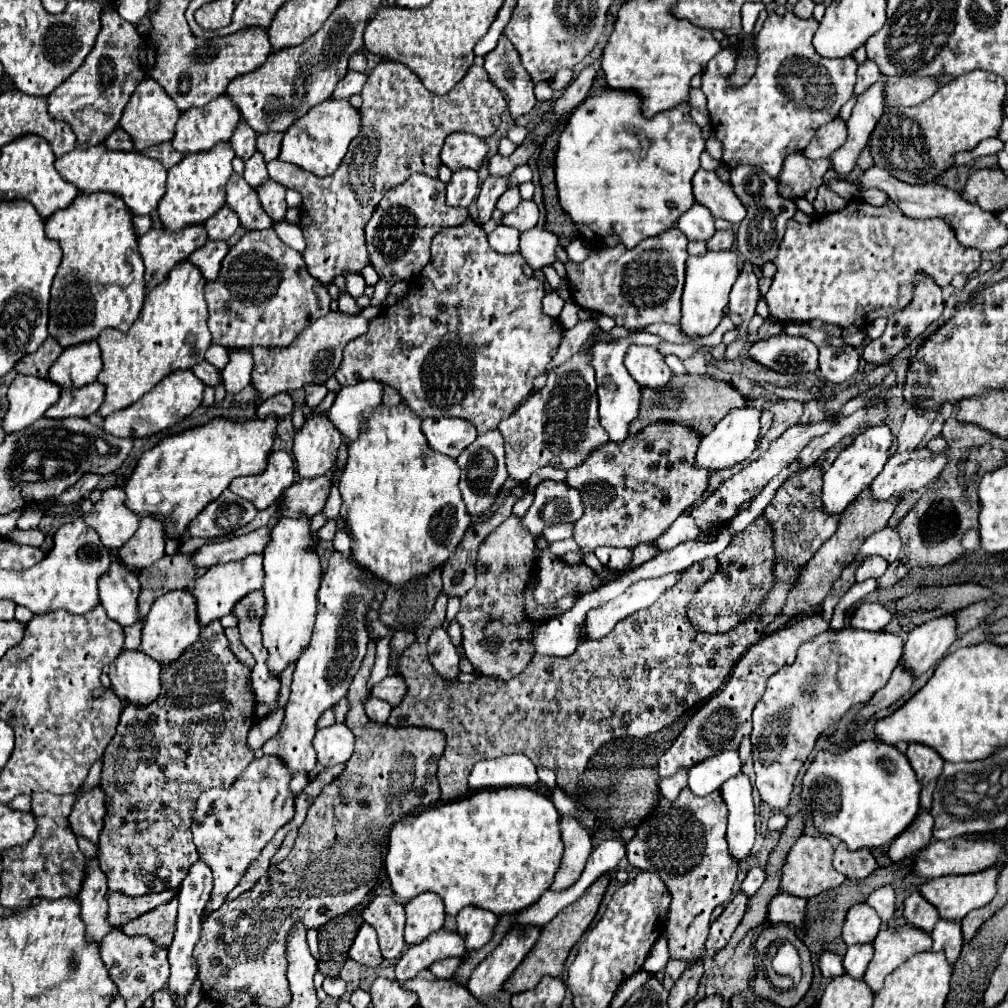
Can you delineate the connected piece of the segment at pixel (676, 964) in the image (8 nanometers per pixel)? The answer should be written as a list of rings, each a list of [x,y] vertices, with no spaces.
[[[670,960],[670,962],[668,962],[668,966],[666,966],[666,976],[664,976],[664,982],[662,982],[666,990],[670,990],[670,988],[676,984],[676,980],[682,976],[684,968],[686,968],[686,962],[680,962],[680,960]]]

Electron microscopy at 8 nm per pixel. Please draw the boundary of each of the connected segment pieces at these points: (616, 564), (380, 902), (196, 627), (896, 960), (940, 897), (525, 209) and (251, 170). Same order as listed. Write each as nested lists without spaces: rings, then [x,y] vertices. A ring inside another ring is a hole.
[[[604,546],[604,548],[596,548],[594,552],[598,556],[598,560],[602,564],[606,564],[608,568],[612,570],[626,570],[628,564],[630,564],[630,558],[632,558],[632,552],[628,548],[610,548],[610,546]]]
[[[376,896],[362,912],[366,924],[378,932],[382,956],[396,960],[406,948],[404,942],[404,906],[392,896]]]
[[[190,590],[168,592],[152,604],[144,620],[140,652],[154,658],[160,666],[170,666],[180,658],[182,652],[188,650],[188,646],[192,646],[198,640],[198,636],[200,636],[200,624],[196,620],[196,600],[190,594]]]
[[[906,924],[902,928],[880,930],[872,944],[874,944],[874,958],[870,960],[862,980],[870,986],[874,994],[878,994],[884,976],[894,972],[902,962],[910,960],[914,954],[930,950],[932,938],[930,934],[924,934],[918,928],[910,928]]]
[[[982,870],[978,874],[966,874],[966,876],[944,876],[926,880],[918,886],[918,892],[938,910],[938,916],[942,920],[962,920],[970,910],[976,910],[980,906],[986,906],[996,896],[996,878],[998,870]]]
[[[522,200],[522,204],[516,210],[512,210],[510,214],[506,214],[502,218],[502,224],[524,232],[524,230],[530,230],[530,228],[536,226],[538,216],[540,216],[538,206],[532,200]]]
[[[256,152],[250,160],[246,160],[246,170],[244,170],[244,180],[254,188],[258,190],[260,184],[264,184],[264,180],[268,178],[268,172],[266,172],[266,162],[264,158],[260,156],[260,152]]]

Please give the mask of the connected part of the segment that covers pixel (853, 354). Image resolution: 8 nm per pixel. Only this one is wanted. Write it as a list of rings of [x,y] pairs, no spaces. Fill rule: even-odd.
[[[784,324],[784,332],[792,336],[804,336],[812,340],[820,350],[820,372],[830,382],[844,382],[856,370],[860,362],[860,354],[854,346],[848,346],[842,338],[830,335],[824,330],[816,330],[810,324]]]

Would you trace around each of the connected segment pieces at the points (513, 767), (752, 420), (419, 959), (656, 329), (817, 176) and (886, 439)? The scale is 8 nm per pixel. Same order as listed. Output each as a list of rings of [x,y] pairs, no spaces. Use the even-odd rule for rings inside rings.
[[[524,754],[500,756],[494,760],[480,760],[468,778],[470,786],[504,788],[504,786],[532,786],[538,782],[534,764]]]
[[[748,404],[748,408],[742,410],[730,410],[730,414],[722,418],[708,436],[702,438],[700,448],[696,452],[696,468],[708,468],[710,472],[718,472],[744,462],[756,448],[756,436],[760,430],[758,420],[760,412],[754,410],[752,404]]]
[[[442,928],[430,934],[424,942],[410,946],[400,956],[400,960],[396,962],[396,980],[398,982],[412,980],[420,970],[430,968],[434,962],[450,956],[462,958],[462,954],[464,954],[464,940],[460,940],[456,932],[448,932]]]
[[[652,324],[652,326],[644,326],[642,330],[650,332],[650,334],[656,334],[660,338],[668,340],[668,342],[690,342],[682,334],[678,334],[676,326],[670,326],[670,324]]]
[[[794,152],[786,158],[784,168],[778,176],[778,192],[784,198],[804,198],[810,188],[820,188],[830,160],[808,160],[802,152]]]
[[[876,426],[876,428],[868,428],[862,434],[858,434],[856,440],[838,454],[838,458],[832,462],[832,466],[822,476],[822,480],[824,480],[822,508],[828,516],[842,514],[856,500],[856,496],[872,484],[872,480],[882,472],[882,468],[890,456],[890,442],[892,442],[890,428]]]

